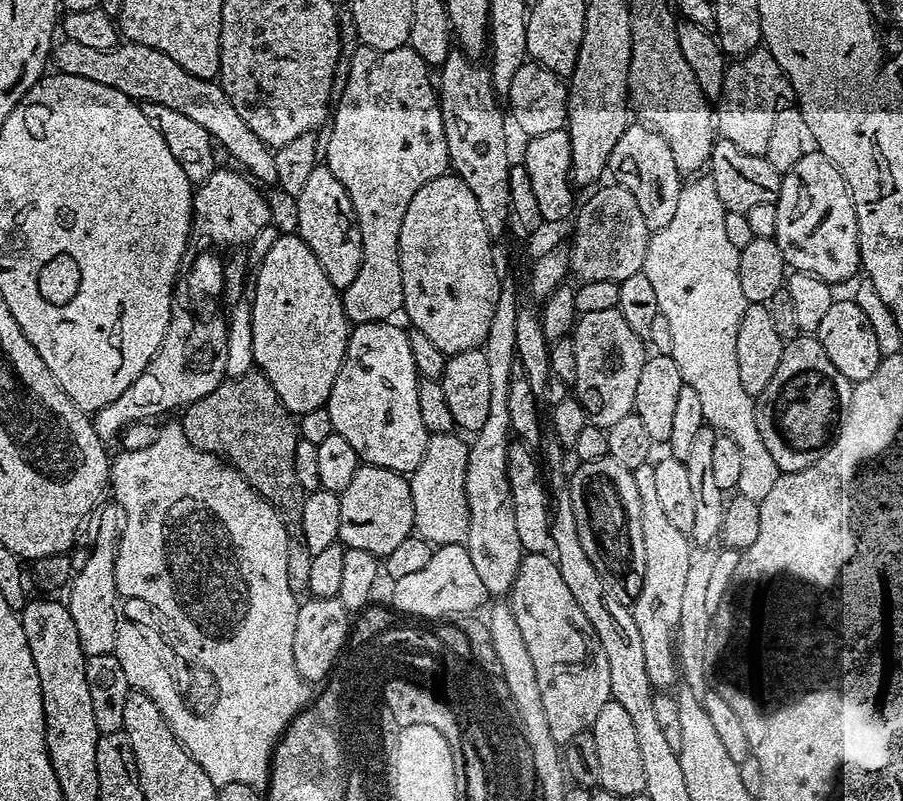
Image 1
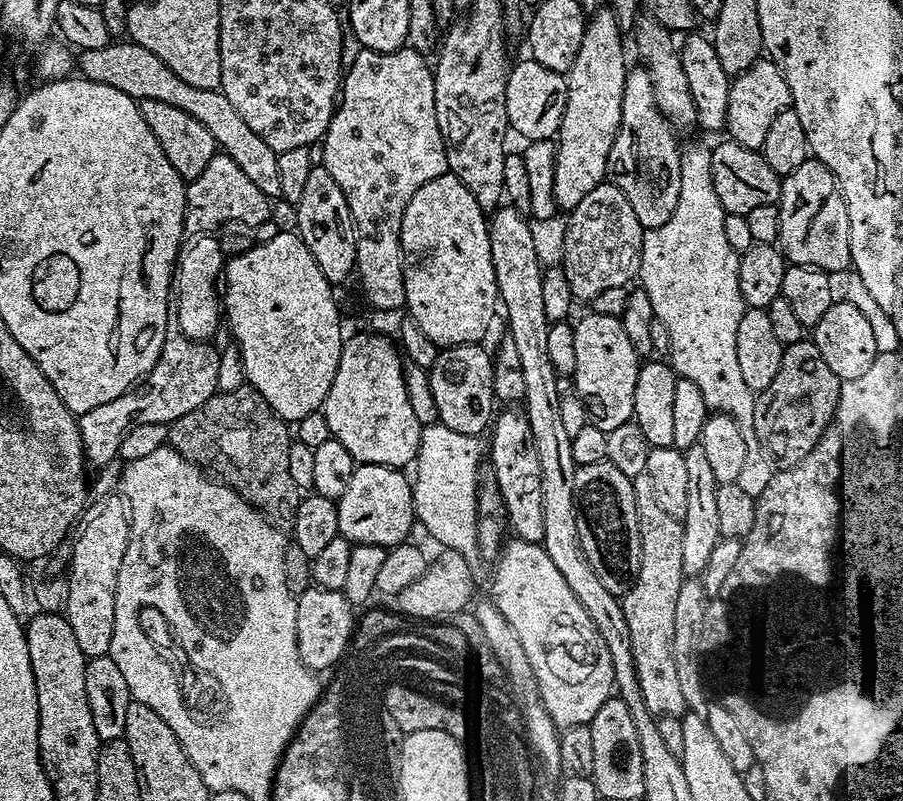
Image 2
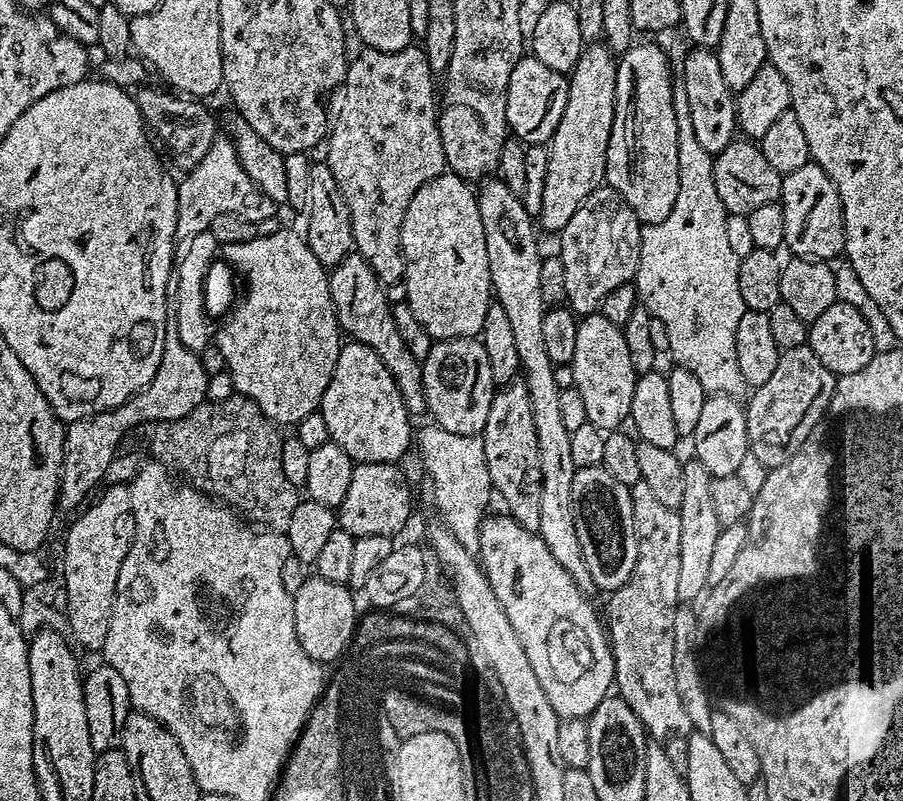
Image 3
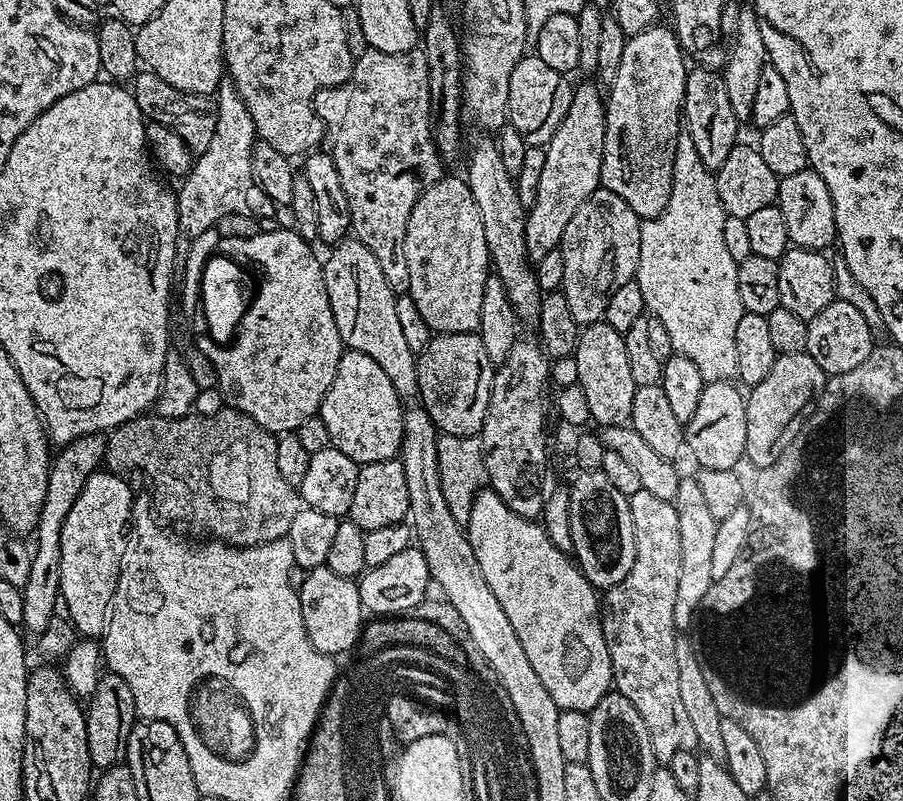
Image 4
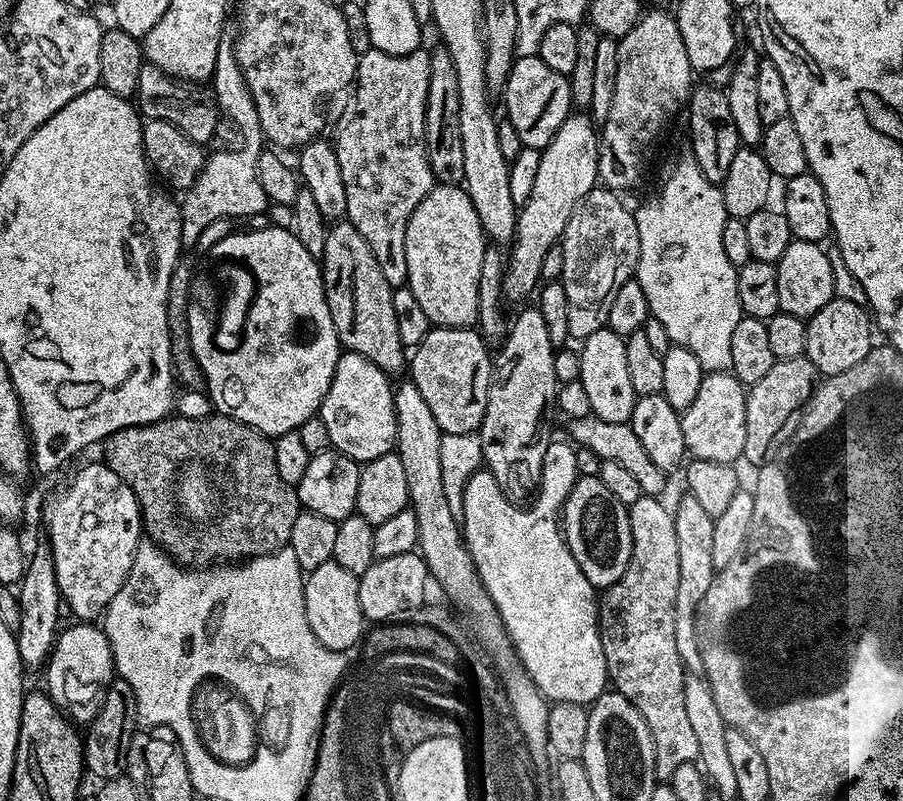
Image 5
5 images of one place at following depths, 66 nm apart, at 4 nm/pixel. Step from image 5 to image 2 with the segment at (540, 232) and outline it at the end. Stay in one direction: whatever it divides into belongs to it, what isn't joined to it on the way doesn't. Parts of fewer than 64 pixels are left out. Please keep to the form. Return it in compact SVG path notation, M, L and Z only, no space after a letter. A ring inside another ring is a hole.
M601 6L587 17L578 58L574 58L574 66L566 73L566 110L555 141L554 198L557 209L571 210L590 194L590 190L605 183L610 146L614 146L614 138L620 129L622 98L630 71L629 65L624 65L624 36L611 8Z

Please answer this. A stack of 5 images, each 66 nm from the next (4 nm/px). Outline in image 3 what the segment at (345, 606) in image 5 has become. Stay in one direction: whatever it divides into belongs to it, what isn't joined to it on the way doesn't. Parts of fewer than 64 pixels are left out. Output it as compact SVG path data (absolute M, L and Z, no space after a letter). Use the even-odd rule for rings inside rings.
M315 574L309 575L306 582L302 582L302 590L298 590L292 598L294 602L294 622L296 623L296 633L302 642L302 650L312 660L317 660L322 666L328 666L331 660L339 661L348 651L353 643L356 634L356 622L358 611L356 612L356 600L353 589L348 584L339 584L338 582L326 582L326 578Z

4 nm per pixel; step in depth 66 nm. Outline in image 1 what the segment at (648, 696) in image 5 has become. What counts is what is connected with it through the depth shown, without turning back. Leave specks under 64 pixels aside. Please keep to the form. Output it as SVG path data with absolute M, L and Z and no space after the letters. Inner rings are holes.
M649 462L632 469L632 477L638 486L640 499L640 517L642 518L642 550L646 553L646 574L642 578L642 590L636 600L631 601L632 617L638 626L638 635L642 638L643 656L646 657L646 678L650 678L653 689L668 690L678 680L678 659L676 657L676 627L682 606L682 594L686 583L686 574L690 571L690 562L694 555L694 545L689 533L677 530L662 510L654 478L655 463Z

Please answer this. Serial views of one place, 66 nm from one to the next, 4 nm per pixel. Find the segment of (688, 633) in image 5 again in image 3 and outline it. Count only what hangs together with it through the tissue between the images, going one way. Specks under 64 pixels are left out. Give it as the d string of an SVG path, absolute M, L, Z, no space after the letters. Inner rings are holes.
M694 458L684 460L684 477L686 478L686 491L682 494L682 502L678 509L682 522L681 560L678 573L678 594L681 601L692 602L700 591L703 593L709 587L710 562L714 558L714 546L718 543L720 523L718 514L714 510L714 496L710 494L713 477Z

